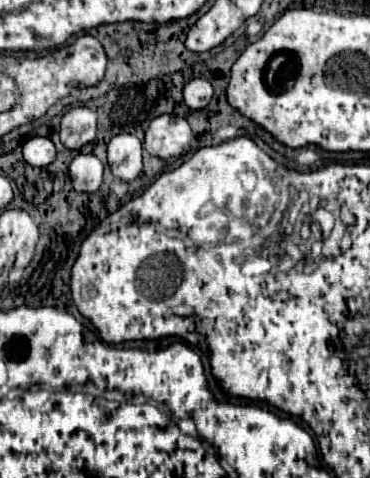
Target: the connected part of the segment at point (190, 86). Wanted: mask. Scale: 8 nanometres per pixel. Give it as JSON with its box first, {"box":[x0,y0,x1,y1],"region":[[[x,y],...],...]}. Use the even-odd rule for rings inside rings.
{"box":[183,79,213,109],"region":[[[191,79],[183,89],[183,99],[189,109],[203,109],[213,97],[213,87],[207,79]]]}

